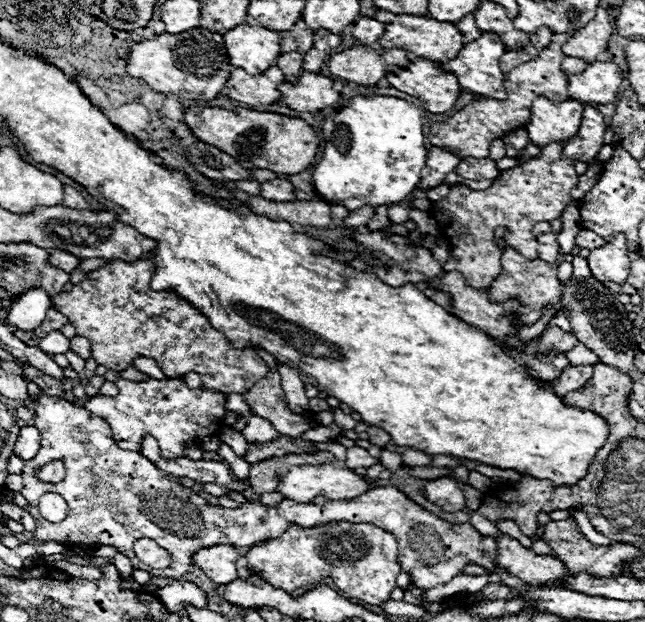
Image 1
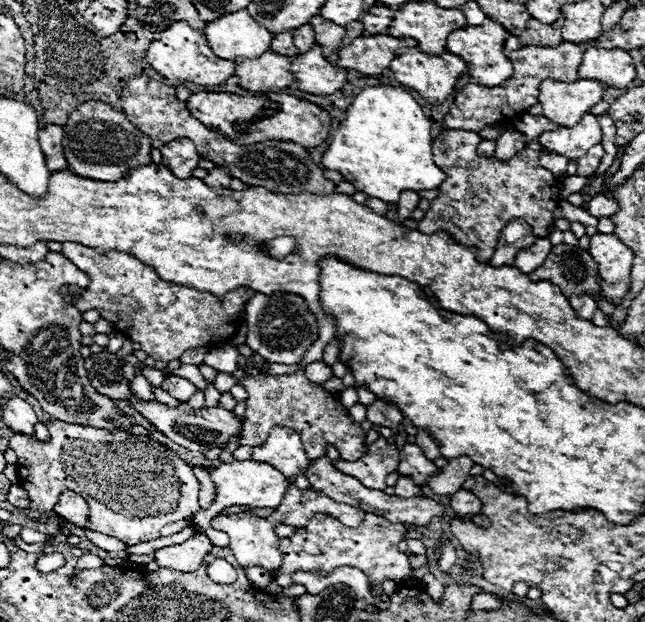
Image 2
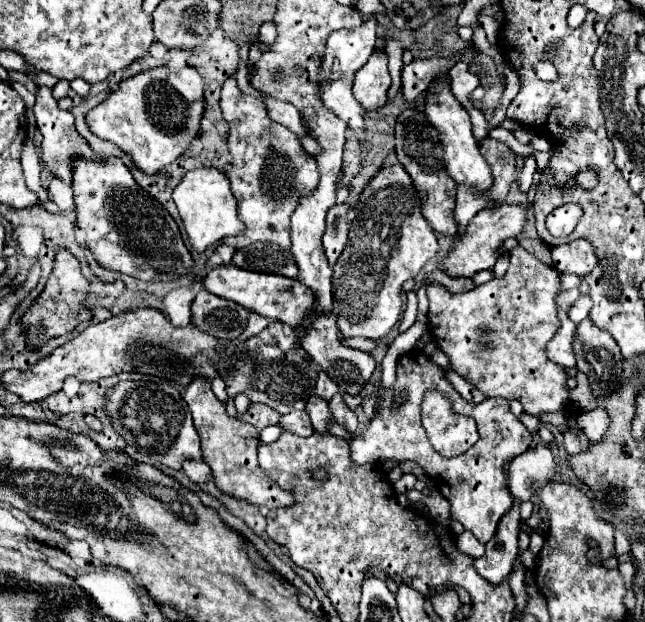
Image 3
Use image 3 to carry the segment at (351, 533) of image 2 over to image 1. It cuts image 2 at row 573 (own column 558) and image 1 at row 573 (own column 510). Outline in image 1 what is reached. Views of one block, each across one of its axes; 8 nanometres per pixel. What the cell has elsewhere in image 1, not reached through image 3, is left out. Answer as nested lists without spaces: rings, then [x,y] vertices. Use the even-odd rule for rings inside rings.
[[[330,522],[326,526],[288,528],[282,536],[260,544],[246,554],[248,568],[264,578],[274,588],[294,592],[298,588],[312,588],[326,578],[344,594],[344,598],[360,600],[372,606],[380,606],[390,598],[400,574],[398,542],[386,530],[362,522]]]

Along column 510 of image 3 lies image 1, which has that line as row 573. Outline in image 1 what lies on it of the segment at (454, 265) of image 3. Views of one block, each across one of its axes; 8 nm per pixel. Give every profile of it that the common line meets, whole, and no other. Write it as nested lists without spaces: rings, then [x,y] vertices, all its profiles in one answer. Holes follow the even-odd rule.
[[[216,544],[212,548],[200,548],[194,556],[194,564],[216,584],[228,584],[236,580],[238,552],[230,544]]]

